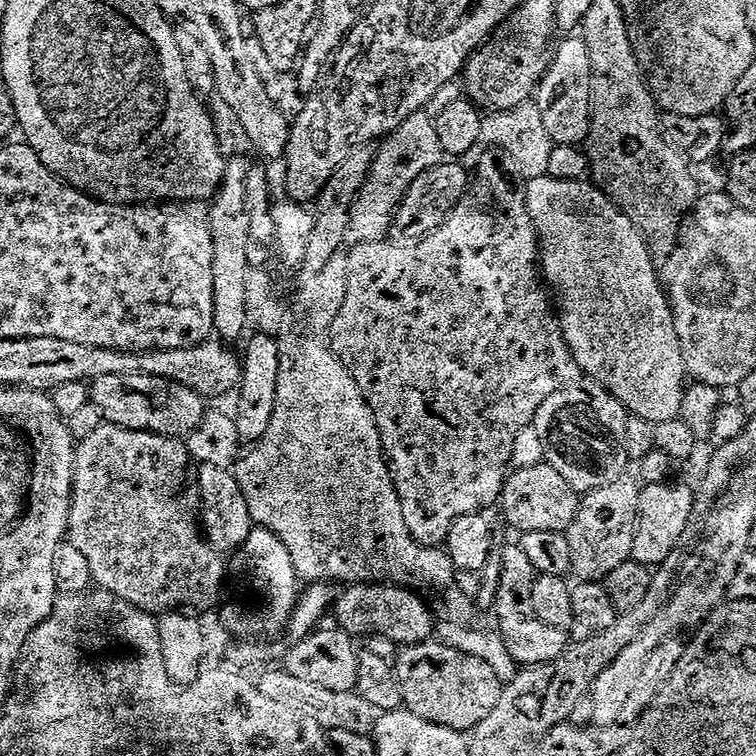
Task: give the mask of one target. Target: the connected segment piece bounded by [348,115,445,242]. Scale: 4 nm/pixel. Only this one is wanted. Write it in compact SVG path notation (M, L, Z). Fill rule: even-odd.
M419 115L406 118L403 126L397 128L379 145L380 153L372 164L372 173L369 174L368 181L363 181L356 202L352 206L352 216L348 220L351 235L356 236L357 241L367 242L373 239L374 234L383 233L380 231L390 224L396 209L400 206L400 199L406 194L414 178L441 163L445 153L438 142L435 127L424 128L420 119Z

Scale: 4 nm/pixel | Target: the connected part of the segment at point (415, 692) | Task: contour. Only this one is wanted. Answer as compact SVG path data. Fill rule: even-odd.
M440 642L408 646L403 652L400 664L398 660L398 675L404 686L404 708L415 719L468 734L498 706L502 683L481 658L445 648Z

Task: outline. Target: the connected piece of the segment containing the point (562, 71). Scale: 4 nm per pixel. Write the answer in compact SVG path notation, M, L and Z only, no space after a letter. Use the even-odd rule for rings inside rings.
M572 34L569 40L555 45L554 55L548 65L548 73L540 80L534 101L542 112L543 125L556 146L580 146L587 141L592 125L592 71L590 70L590 50L579 35Z

